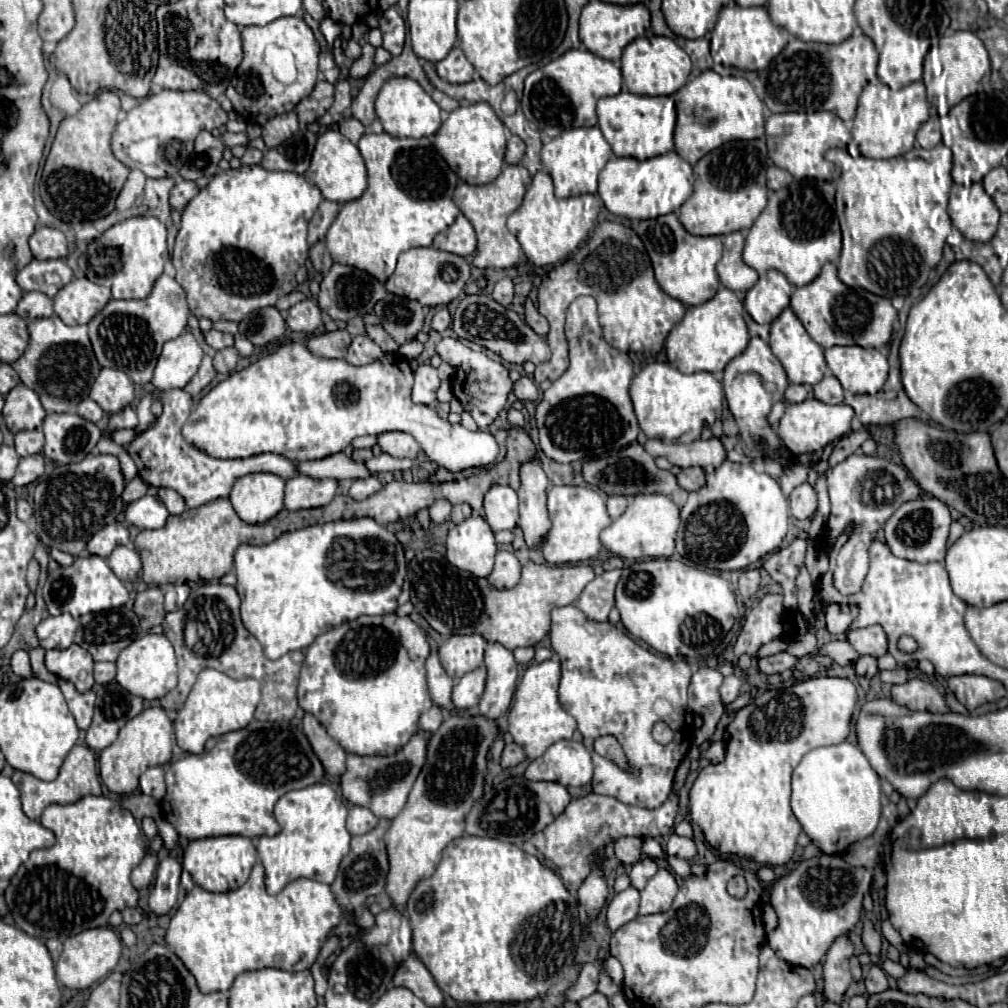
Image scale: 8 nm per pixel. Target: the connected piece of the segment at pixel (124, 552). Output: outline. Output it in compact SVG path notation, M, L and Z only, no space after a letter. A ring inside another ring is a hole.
M115 547L115 551L107 557L107 563L111 565L113 573L123 581L123 583L137 583L139 573L141 573L141 557L135 549L131 547Z

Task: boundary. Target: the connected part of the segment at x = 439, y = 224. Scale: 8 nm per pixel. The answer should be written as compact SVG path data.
M365 133L359 143L357 143L365 165L367 165L367 177L369 177L369 187L367 191L345 205L341 205L337 219L327 231L327 251L331 253L333 261L341 265L351 265L357 267L365 273L371 273L375 279L385 283L393 271L397 257L411 249L411 247L429 247L433 243L433 237L447 229L455 217L459 215L459 209L453 203L453 191L457 185L457 175L449 169L445 159L435 151L431 141L427 137L423 139L397 139L387 133L375 135L375 133Z

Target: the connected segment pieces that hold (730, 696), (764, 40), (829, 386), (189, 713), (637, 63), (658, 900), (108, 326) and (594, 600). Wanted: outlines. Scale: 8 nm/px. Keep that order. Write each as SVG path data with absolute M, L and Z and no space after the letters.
M729 675L729 677L725 677L725 681L723 681L721 689L719 689L725 705L729 705L731 701L737 699L737 695L739 695L739 691L741 691L741 685L743 685L743 679L741 679L739 675Z
M727 5L721 9L715 29L711 31L711 55L715 61L737 67L743 71L765 69L773 57L777 57L787 45L789 33L783 27L777 27L765 7L737 7Z
M825 375L815 387L813 387L815 399L827 403L827 405L839 405L843 403L843 387L839 385L837 377Z
M203 669L193 685L185 705L173 721L177 745L187 753L201 753L209 737L247 727L253 721L255 707L261 699L261 685L255 679L233 679L215 669Z
M641 37L625 47L621 56L622 90L637 95L673 95L691 73L689 55L669 37Z
M659 869L655 877L651 877L651 881L641 891L639 915L653 915L667 911L675 895L677 895L677 883L673 873L669 869Z
M169 275L155 281L153 291L141 301L115 301L111 299L101 313L89 321L89 339L101 367L123 369L133 383L145 385L153 379L153 371L165 341L175 339L187 327L189 305L183 287Z
M605 571L597 575L575 601L575 605L593 621L607 621L609 611L615 607L615 585L621 577L621 571Z

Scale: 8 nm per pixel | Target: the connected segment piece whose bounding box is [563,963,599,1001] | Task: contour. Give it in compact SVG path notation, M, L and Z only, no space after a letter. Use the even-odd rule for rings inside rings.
M585 963L581 967L581 971L579 971L577 981L569 989L565 989L565 993L563 993L565 999L569 999L569 1001L581 1001L583 997L595 993L597 991L597 975L599 975L597 965L595 963Z

